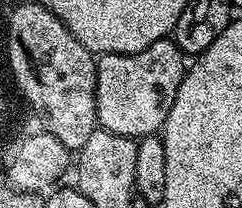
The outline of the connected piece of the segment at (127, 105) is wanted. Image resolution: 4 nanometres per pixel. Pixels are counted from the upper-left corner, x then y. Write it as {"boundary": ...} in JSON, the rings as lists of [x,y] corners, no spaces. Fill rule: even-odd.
{"boundary":[[[170,38],[153,41],[153,45],[141,53],[98,56],[95,68],[95,100],[99,127],[102,130],[136,141],[162,132],[163,122],[169,117],[169,109],[173,109],[177,89],[181,89],[185,74],[185,56],[174,41]]]}

